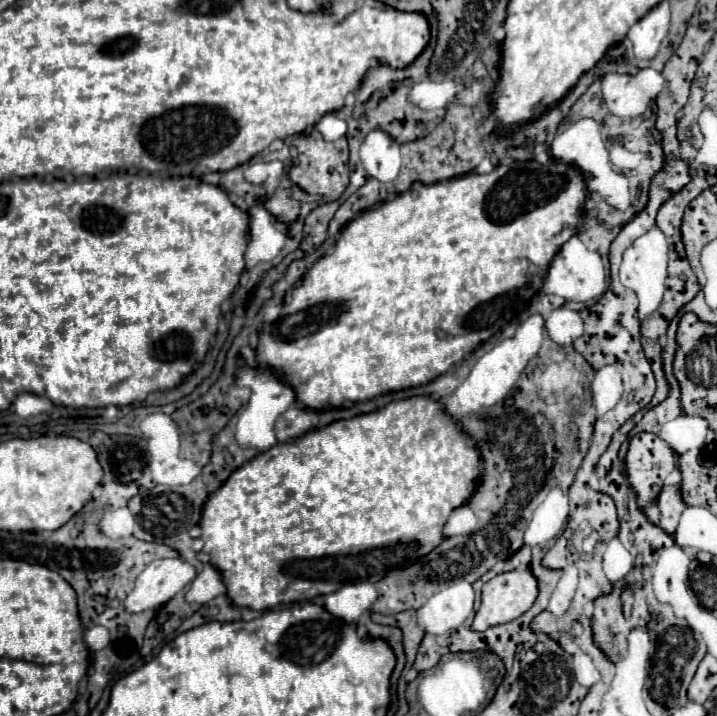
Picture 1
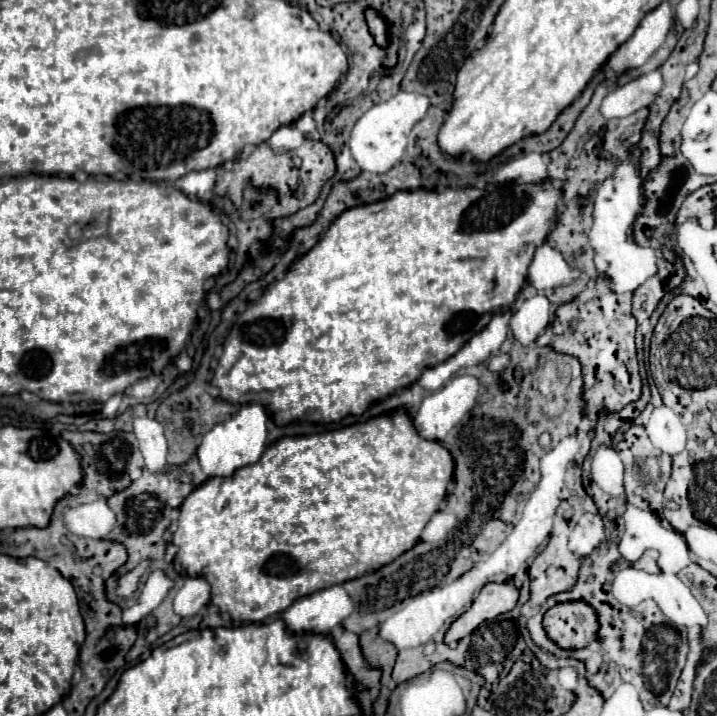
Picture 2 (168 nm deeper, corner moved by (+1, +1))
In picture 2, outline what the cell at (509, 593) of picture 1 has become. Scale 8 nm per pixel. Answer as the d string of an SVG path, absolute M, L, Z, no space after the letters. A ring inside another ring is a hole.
M512 582L486 584L472 602L472 606L450 624L448 632L444 634L444 644L456 646L458 640L468 636L482 622L492 620L504 612L510 612L516 606L516 600L518 600L518 590Z

